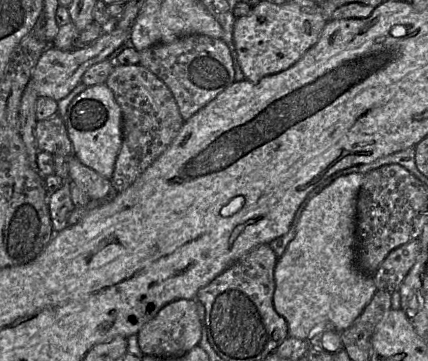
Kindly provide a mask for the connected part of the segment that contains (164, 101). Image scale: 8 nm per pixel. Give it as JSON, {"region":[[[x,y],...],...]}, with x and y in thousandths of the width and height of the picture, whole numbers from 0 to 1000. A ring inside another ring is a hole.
{"region":[[[269,177],[245,233],[262,249],[285,310],[285,404],[276,424],[259,507],[269,532],[299,521],[400,399],[430,332],[414,283],[360,202],[320,180]]]}

